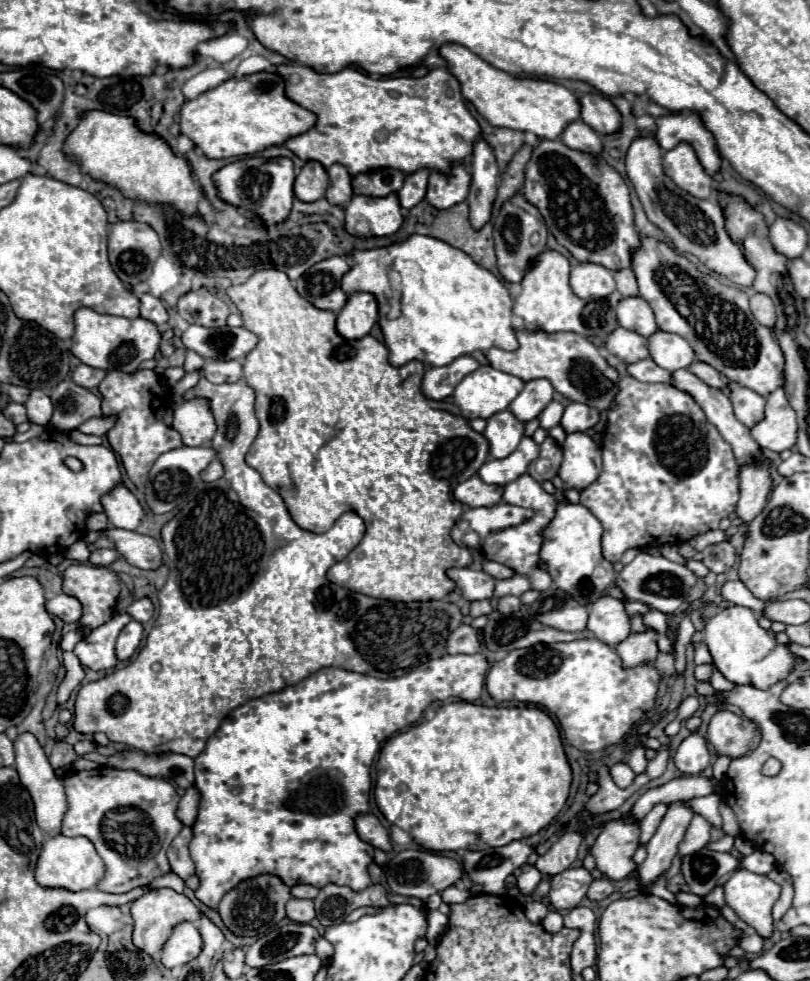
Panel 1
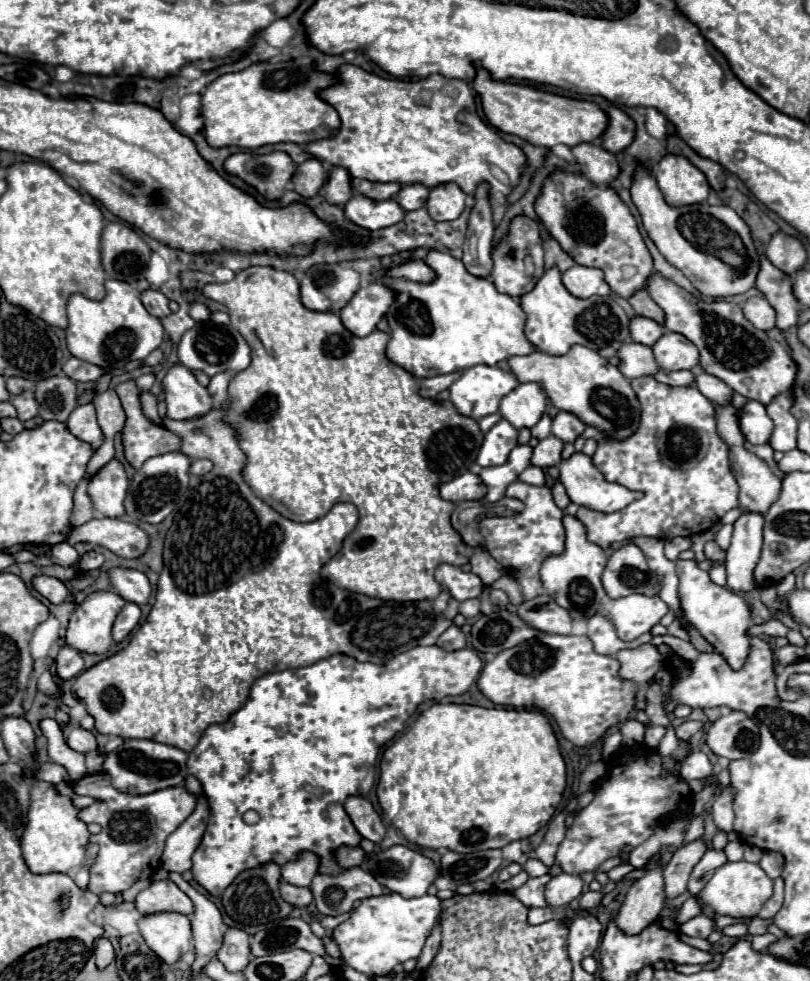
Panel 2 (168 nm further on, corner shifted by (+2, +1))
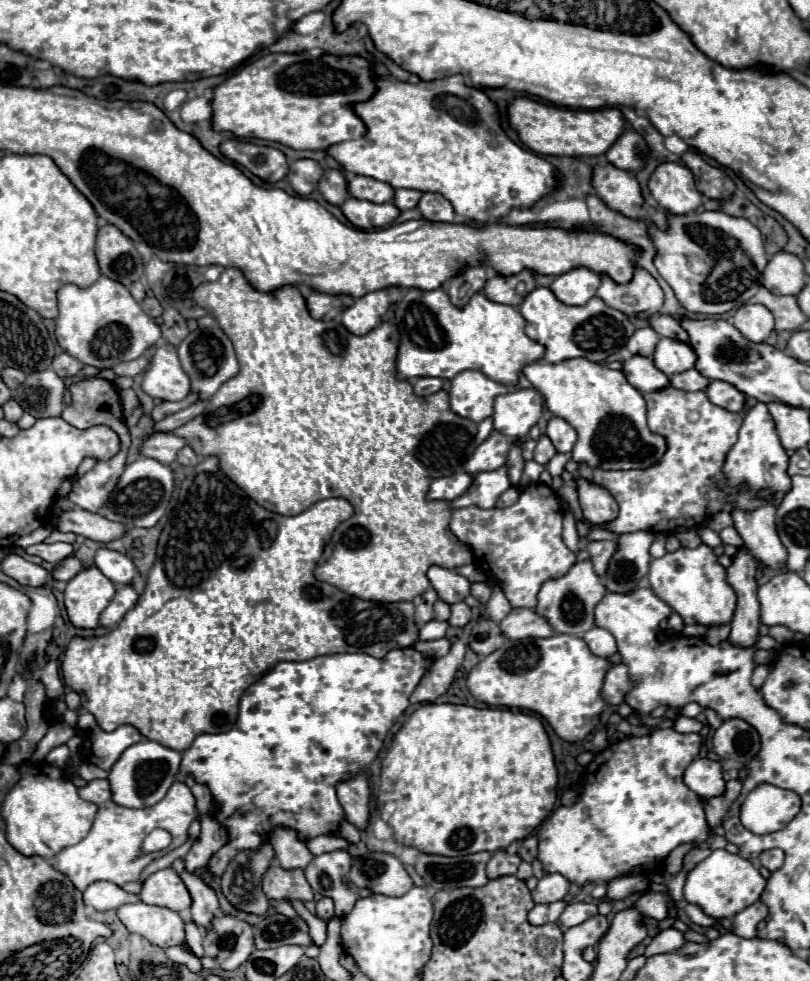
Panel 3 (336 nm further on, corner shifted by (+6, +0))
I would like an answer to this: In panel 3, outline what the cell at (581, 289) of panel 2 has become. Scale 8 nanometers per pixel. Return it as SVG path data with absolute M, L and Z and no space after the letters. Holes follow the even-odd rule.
M575 267L551 283L555 297L567 305L585 305L599 289L601 279L587 267Z

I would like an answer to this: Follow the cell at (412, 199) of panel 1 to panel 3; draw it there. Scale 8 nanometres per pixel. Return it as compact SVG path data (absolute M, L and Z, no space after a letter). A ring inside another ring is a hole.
M397 189L395 191L395 199L393 203L405 211L405 209L413 209L421 199L421 191L413 191L413 189Z

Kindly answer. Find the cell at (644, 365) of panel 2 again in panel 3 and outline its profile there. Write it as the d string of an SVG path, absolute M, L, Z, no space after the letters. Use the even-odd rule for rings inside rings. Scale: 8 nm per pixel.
M633 355L631 359L623 361L623 373L627 381L641 393L669 387L669 377L655 367L651 357Z

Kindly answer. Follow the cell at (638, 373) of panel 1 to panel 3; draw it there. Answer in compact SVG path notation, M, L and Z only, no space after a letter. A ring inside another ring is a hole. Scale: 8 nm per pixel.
M689 369L689 371L683 371L683 373L671 375L669 383L671 383L671 387L683 389L683 391L703 391L709 385L709 379L705 379L699 371Z

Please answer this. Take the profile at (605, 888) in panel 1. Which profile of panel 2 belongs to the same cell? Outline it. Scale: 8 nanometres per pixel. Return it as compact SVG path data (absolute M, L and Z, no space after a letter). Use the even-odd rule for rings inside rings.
M589 890L589 892L585 892L585 894L579 896L579 908L583 908L583 910L595 908L595 906L601 904L601 898L603 898L601 892L591 892L591 890Z

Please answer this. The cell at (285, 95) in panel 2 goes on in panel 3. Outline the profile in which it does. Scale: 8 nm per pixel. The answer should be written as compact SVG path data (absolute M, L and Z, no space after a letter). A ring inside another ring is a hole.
M271 53L247 63L213 89L211 125L219 133L229 131L241 139L277 141L291 149L327 149L335 143L365 135L365 125L353 113L351 103L367 101L373 93L373 75L369 71L369 63L361 57L335 57L327 53Z

